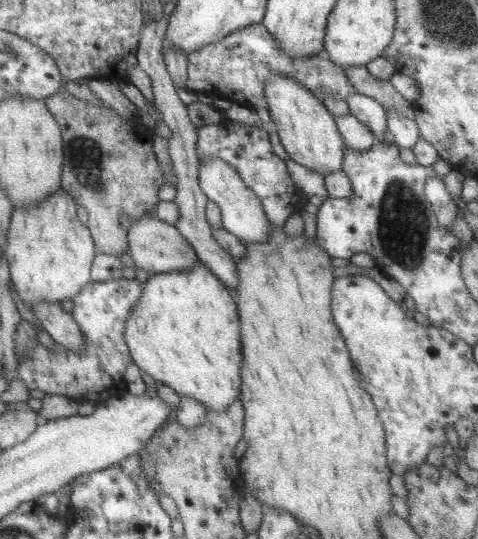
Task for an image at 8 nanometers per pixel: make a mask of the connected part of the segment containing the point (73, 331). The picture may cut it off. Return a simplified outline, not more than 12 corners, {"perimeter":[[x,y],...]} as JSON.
{"perimeter":[[62,303],[33,309],[55,342],[86,349],[86,332]]}

